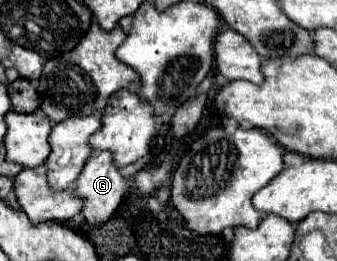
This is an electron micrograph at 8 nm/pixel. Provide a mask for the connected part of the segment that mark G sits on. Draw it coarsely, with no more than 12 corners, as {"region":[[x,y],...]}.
{"region":[[111,152],[77,178],[89,224],[107,222],[129,186]]}

